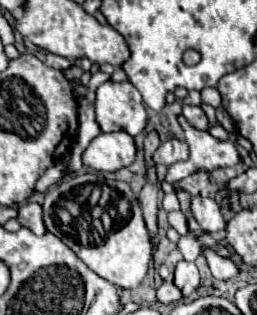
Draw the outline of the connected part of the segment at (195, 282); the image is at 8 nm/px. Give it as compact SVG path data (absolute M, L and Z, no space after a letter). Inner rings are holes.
M179 261L175 267L175 285L183 291L183 297L191 295L199 287L199 269L195 263Z

